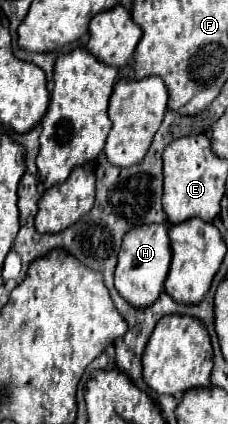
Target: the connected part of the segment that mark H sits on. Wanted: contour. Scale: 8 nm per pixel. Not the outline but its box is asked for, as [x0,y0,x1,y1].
[116,224,170,308]

